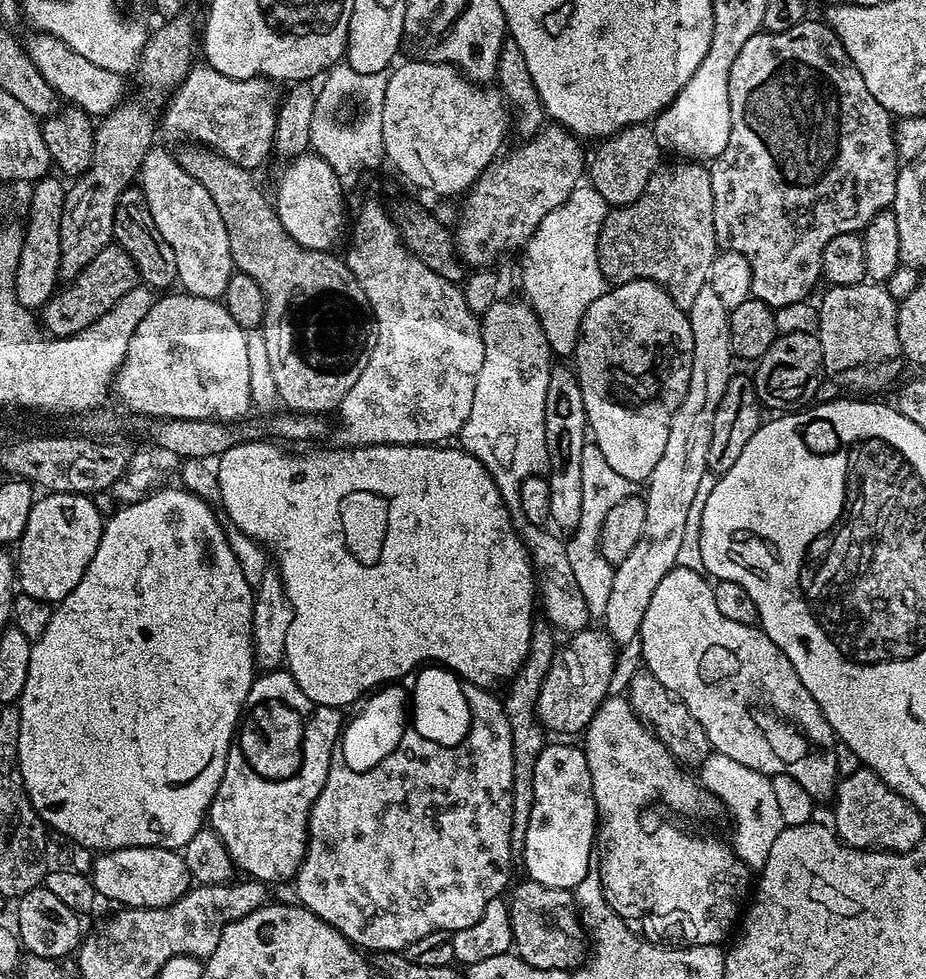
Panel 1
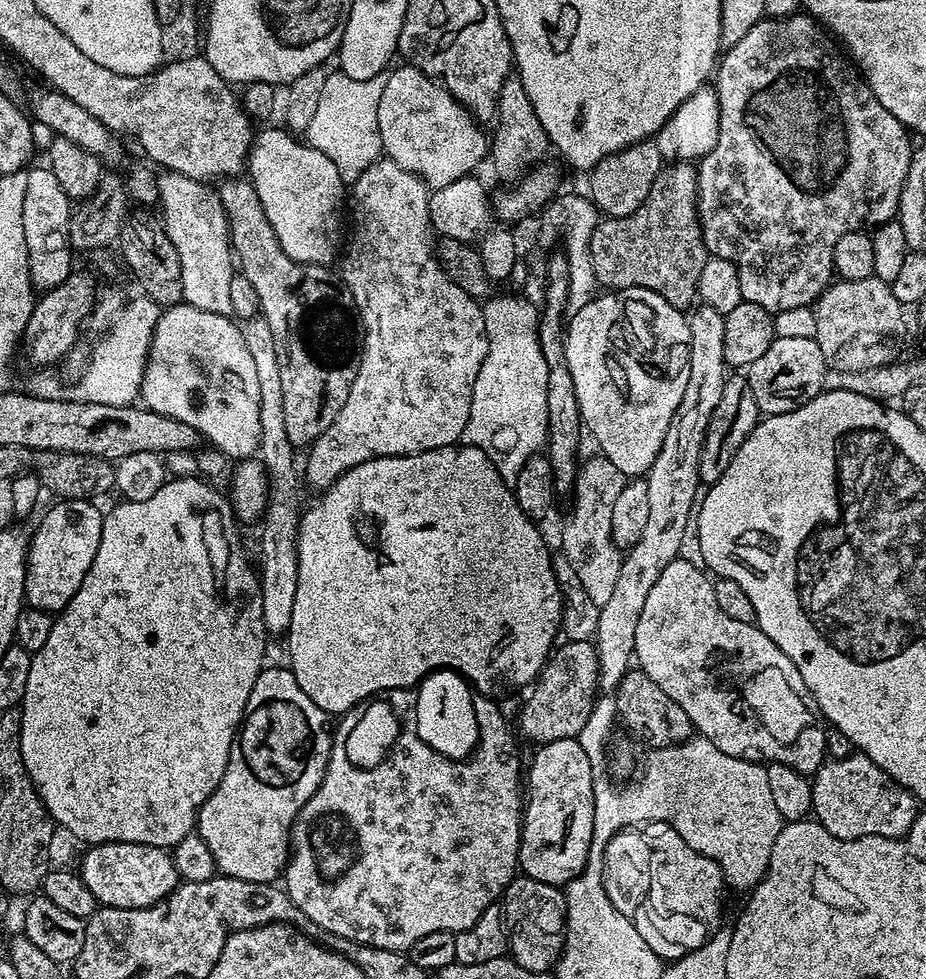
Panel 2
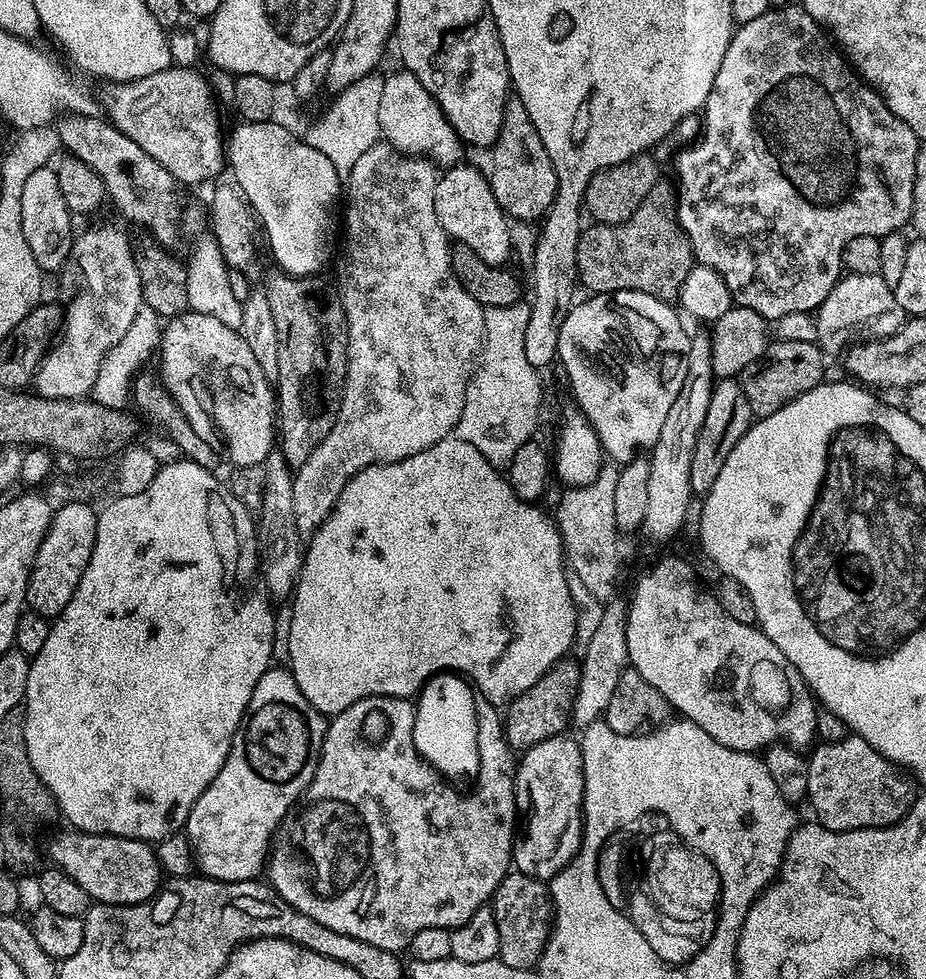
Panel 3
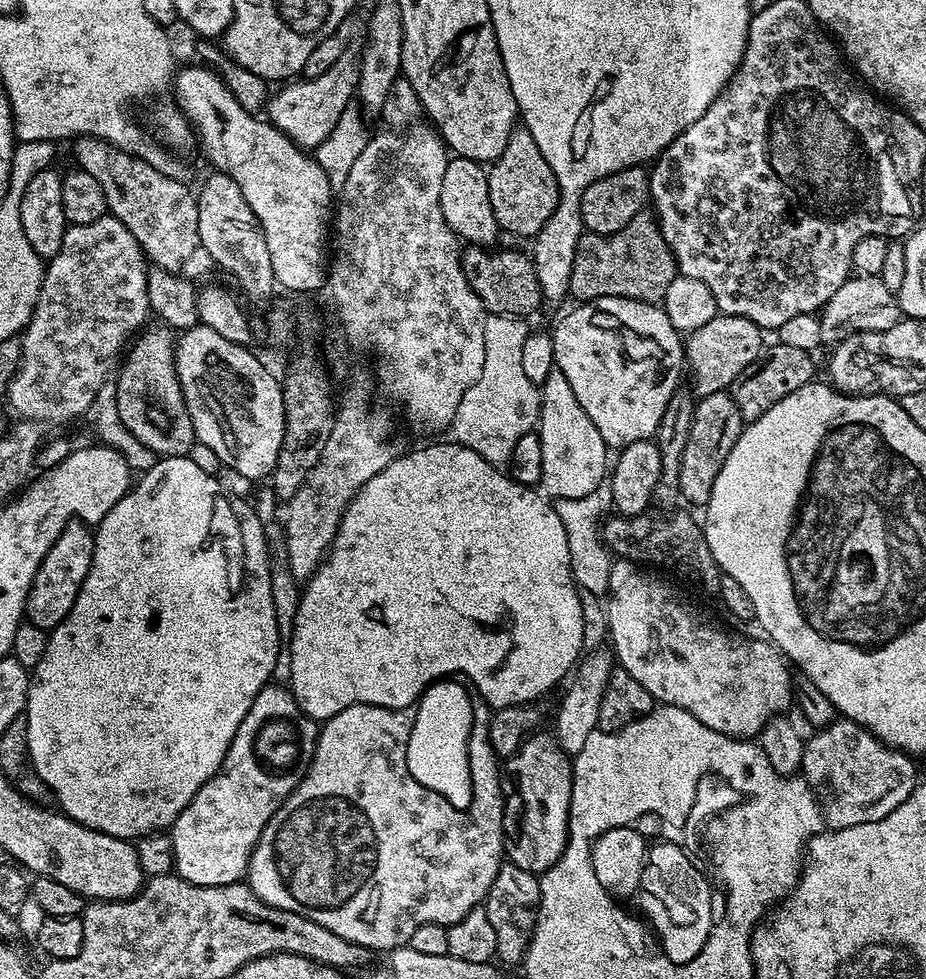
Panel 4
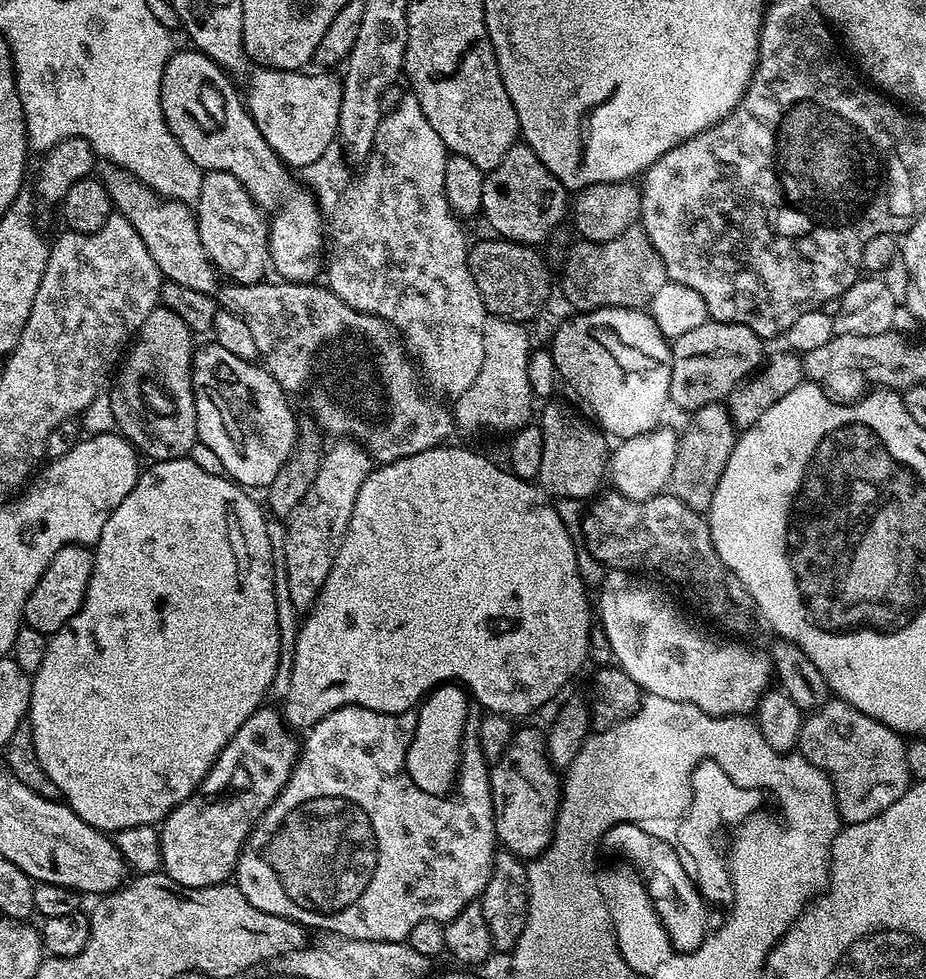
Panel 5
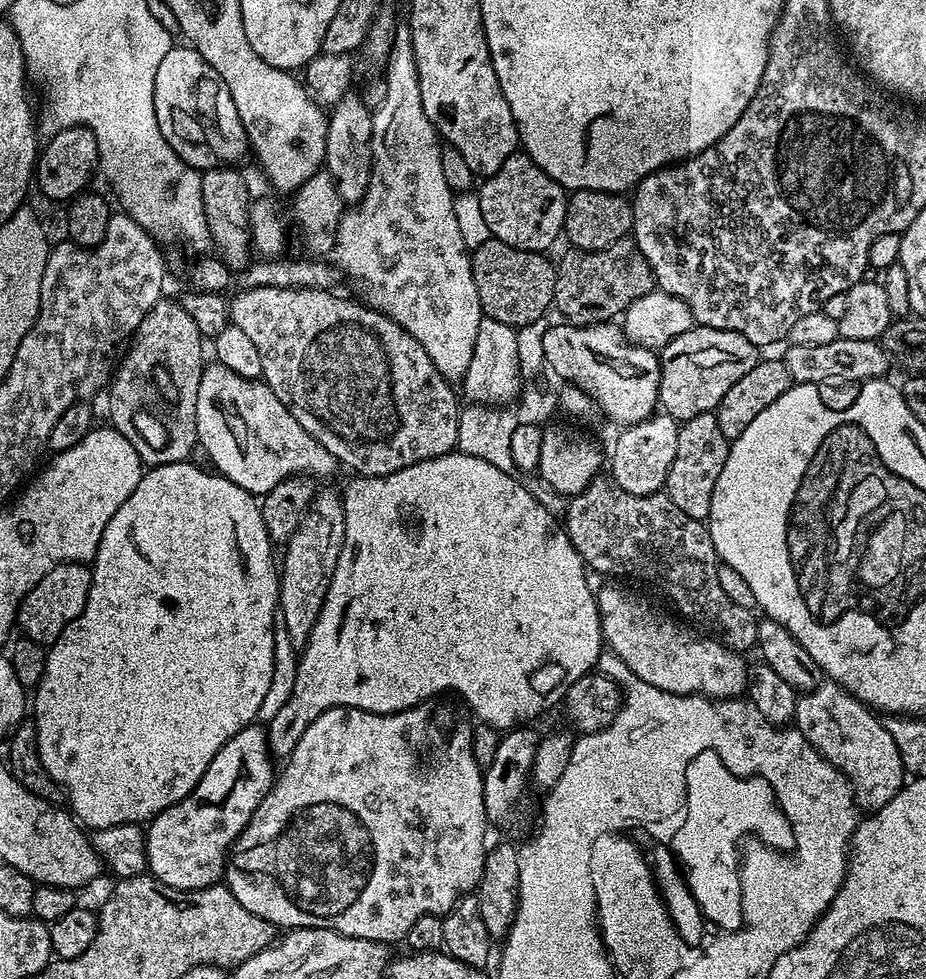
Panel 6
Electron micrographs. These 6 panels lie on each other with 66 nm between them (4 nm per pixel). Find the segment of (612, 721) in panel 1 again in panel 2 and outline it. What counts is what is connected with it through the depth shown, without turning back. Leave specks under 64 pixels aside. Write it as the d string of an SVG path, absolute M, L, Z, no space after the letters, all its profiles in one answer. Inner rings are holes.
M640 830L616 832L604 848L604 889L622 915L635 917L635 912L656 920L652 924L654 931L670 944L685 948L685 953L692 953L722 927L720 919L724 916L724 892L726 881L724 871L710 858L706 858L699 847L691 848L676 830L664 830L661 836L647 836Z

